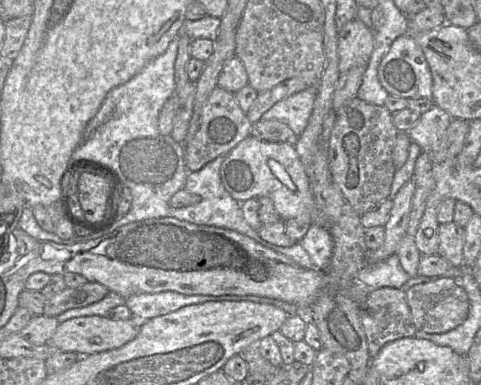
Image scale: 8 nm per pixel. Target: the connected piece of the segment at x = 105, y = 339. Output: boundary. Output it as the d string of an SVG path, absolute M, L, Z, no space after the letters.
M80 316L59 323L50 343L63 352L86 356L117 349L132 341L139 333L141 323L134 317L128 320L112 320L107 316Z

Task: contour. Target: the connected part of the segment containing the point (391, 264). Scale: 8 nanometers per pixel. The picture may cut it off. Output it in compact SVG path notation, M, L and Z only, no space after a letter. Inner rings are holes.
M397 254L380 262L369 260L357 274L357 281L369 290L381 287L402 289L409 278L410 276L401 266Z

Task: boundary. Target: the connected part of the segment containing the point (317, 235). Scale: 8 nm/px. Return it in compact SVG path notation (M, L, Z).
M313 224L299 243L309 254L316 269L329 269L333 239L324 226Z

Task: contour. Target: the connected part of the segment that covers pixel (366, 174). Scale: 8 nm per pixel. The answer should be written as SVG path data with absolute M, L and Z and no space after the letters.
M358 96L348 100L337 111L336 119L328 143L328 161L333 182L356 213L362 216L382 200L390 197L396 168L393 149L398 134L392 121L393 113L384 105L377 106L361 100Z

